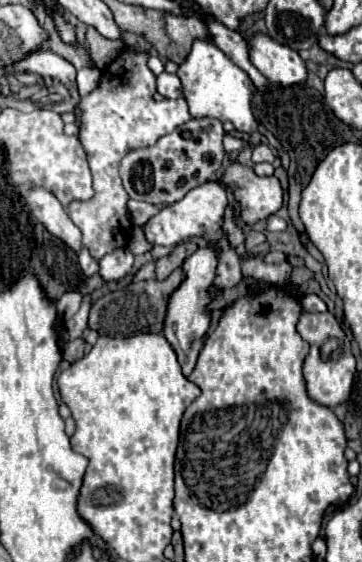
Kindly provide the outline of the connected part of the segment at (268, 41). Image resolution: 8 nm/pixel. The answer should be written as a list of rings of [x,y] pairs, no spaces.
[[[257,34],[251,40],[249,54],[255,68],[273,84],[289,88],[307,80],[303,58],[289,46],[283,46],[265,34]]]

